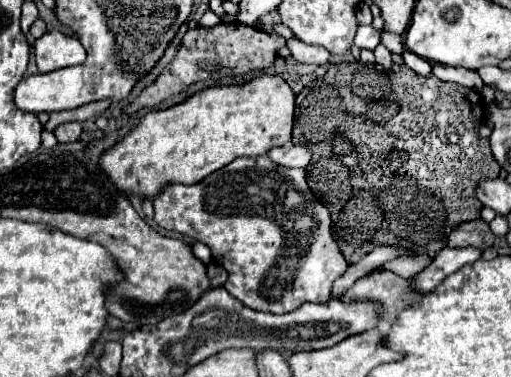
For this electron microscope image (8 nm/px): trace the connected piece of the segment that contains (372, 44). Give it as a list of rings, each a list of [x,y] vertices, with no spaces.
[[[367,25],[367,27],[359,27],[357,29],[357,35],[355,35],[355,47],[359,47],[359,49],[375,49],[377,45],[381,43],[381,33],[377,31],[377,29],[373,29],[371,25]]]

